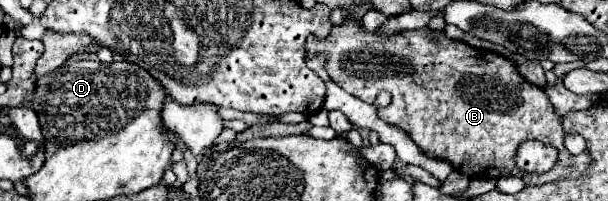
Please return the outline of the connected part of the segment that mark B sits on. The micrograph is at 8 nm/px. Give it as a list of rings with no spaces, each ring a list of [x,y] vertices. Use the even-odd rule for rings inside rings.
[[[347,19],[341,25],[333,25],[331,33],[325,39],[317,39],[311,35],[307,39],[307,57],[315,57],[323,53],[327,57],[325,71],[329,77],[343,87],[353,97],[359,97],[365,103],[375,103],[381,91],[391,95],[391,103],[387,107],[379,107],[377,115],[399,129],[403,129],[421,151],[429,157],[443,159],[453,165],[455,171],[469,175],[469,179],[499,179],[505,175],[519,175],[525,185],[545,185],[557,179],[579,179],[585,175],[587,167],[591,165],[589,151],[579,155],[571,155],[563,145],[563,125],[561,115],[557,115],[555,107],[551,105],[545,89],[529,83],[517,71],[517,65],[493,51],[475,49],[463,41],[453,41],[443,35],[443,31],[403,31],[393,35],[383,35],[379,31],[365,31],[361,21]],[[537,139],[541,143],[553,145],[559,151],[559,159],[547,175],[525,175],[513,163],[513,153],[521,141]]]

